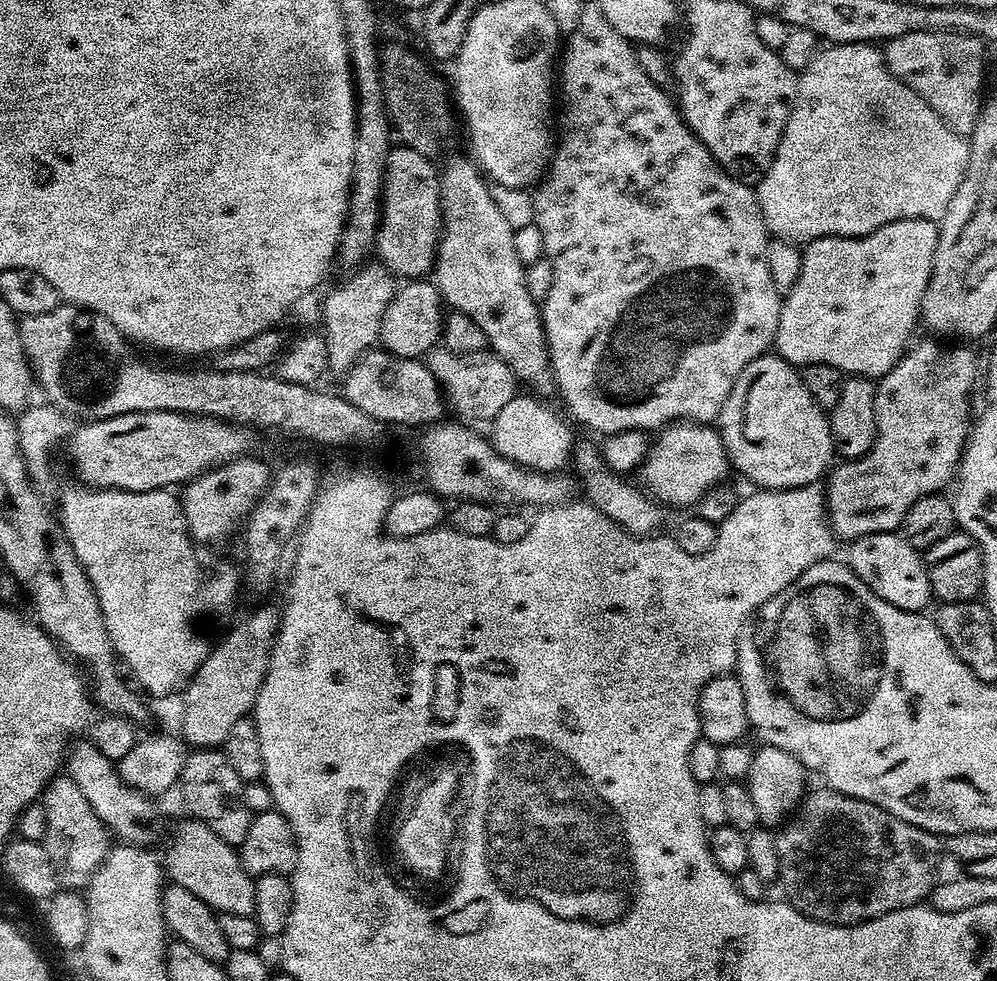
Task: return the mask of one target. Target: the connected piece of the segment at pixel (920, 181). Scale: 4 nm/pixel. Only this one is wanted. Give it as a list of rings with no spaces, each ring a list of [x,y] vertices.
[[[838,44],[817,51],[816,57],[808,63],[808,67],[799,73],[796,85],[796,99],[792,105],[792,113],[784,127],[782,138],[772,155],[772,164],[766,174],[755,185],[756,201],[760,203],[762,218],[768,227],[769,237],[786,240],[789,244],[807,246],[812,240],[827,236],[865,236],[890,222],[899,220],[930,220],[938,222],[946,214],[950,206],[950,198],[954,198],[954,190],[962,182],[968,165],[968,142],[958,135],[936,113],[926,101],[914,94],[901,80],[896,80],[884,65],[884,58],[879,47],[872,44]]]

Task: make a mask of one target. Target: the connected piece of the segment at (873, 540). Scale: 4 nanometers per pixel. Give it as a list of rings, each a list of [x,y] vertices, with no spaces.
[[[872,532],[868,536],[857,536],[848,548],[848,569],[858,577],[875,596],[882,597],[890,606],[904,612],[924,612],[934,597],[924,557],[910,547],[904,537],[896,532]]]

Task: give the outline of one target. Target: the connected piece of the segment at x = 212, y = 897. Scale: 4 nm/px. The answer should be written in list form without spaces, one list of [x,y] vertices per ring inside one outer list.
[[[195,818],[187,819],[173,830],[172,841],[162,855],[162,868],[167,879],[178,886],[186,886],[190,894],[198,894],[198,898],[202,898],[202,902],[206,902],[217,914],[252,916],[256,882],[242,866],[239,851],[222,842],[210,826]]]

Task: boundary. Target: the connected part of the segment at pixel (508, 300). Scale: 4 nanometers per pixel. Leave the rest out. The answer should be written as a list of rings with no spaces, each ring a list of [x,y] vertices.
[[[452,160],[440,172],[442,235],[434,265],[436,289],[449,309],[474,318],[486,334],[488,344],[493,348],[491,351],[504,360],[523,383],[525,380],[536,388],[544,388],[547,384],[549,387],[552,369],[548,362],[548,342],[544,339],[544,321],[537,301],[532,299],[530,290],[526,290],[526,265],[515,252],[515,231],[506,222],[502,210],[498,210],[492,188],[486,183],[481,169],[468,160]]]

